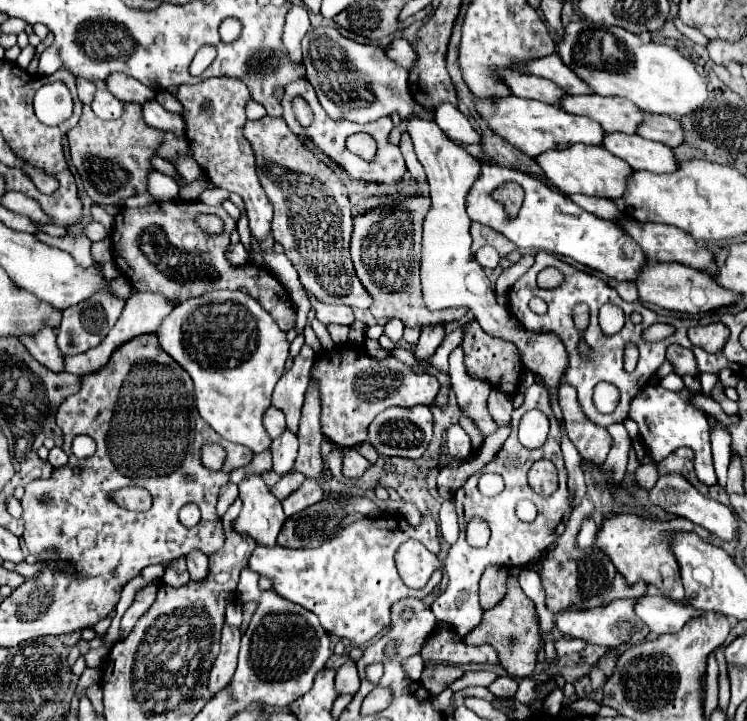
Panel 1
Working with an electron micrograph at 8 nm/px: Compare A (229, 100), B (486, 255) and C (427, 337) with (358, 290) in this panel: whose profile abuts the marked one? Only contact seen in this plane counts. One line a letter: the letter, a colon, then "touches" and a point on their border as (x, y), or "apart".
A: touches (257, 175)
B: apart
C: apart

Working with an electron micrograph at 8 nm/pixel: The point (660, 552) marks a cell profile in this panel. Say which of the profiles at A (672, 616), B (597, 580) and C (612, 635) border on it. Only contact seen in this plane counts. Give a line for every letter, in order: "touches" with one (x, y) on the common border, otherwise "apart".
A: touches (671, 598)
B: touches (616, 569)
C: apart

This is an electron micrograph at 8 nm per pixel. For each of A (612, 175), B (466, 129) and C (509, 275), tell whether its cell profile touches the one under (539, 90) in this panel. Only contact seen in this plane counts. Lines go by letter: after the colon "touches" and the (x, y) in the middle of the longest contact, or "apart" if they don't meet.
A: apart
B: apart
C: apart

